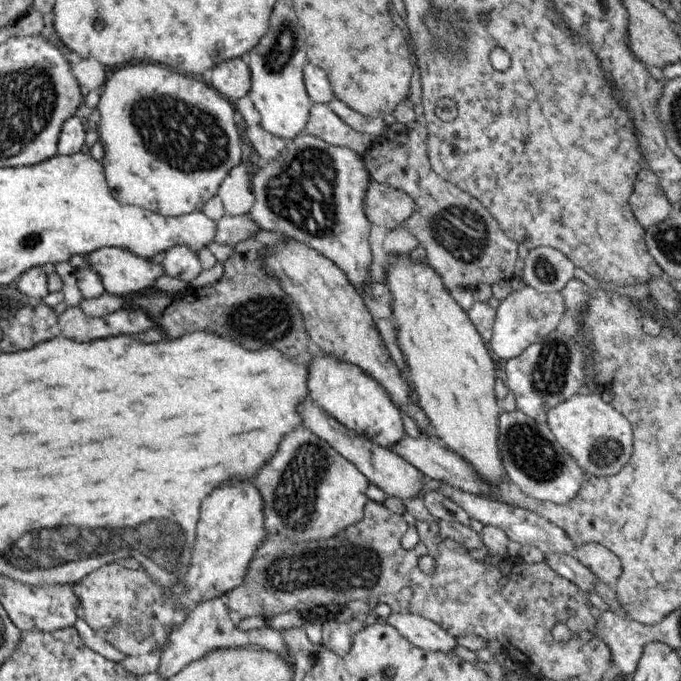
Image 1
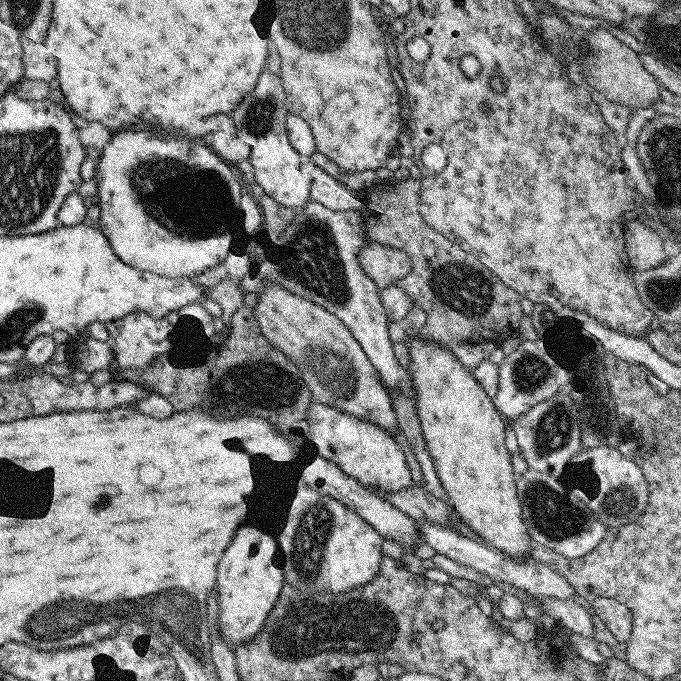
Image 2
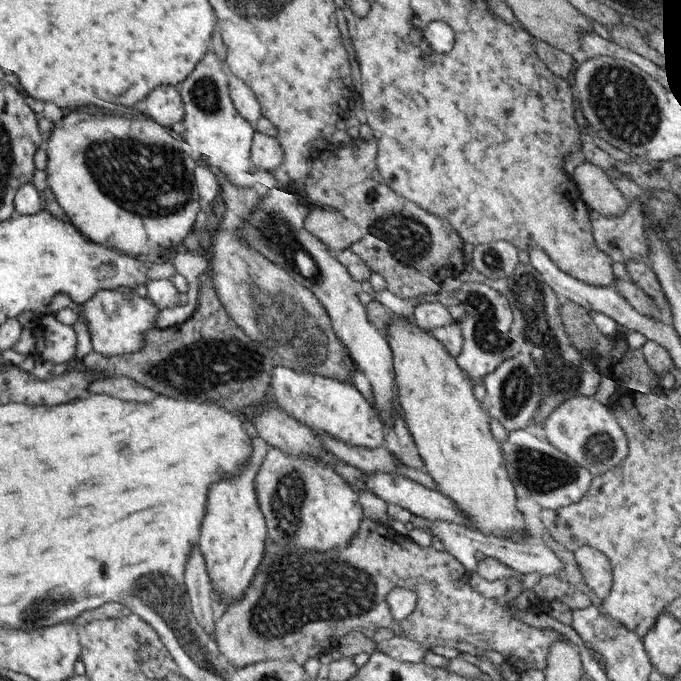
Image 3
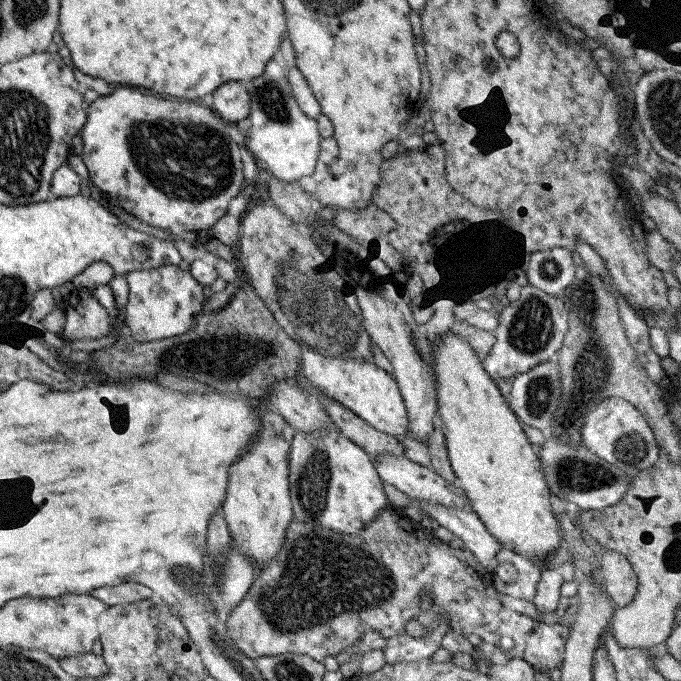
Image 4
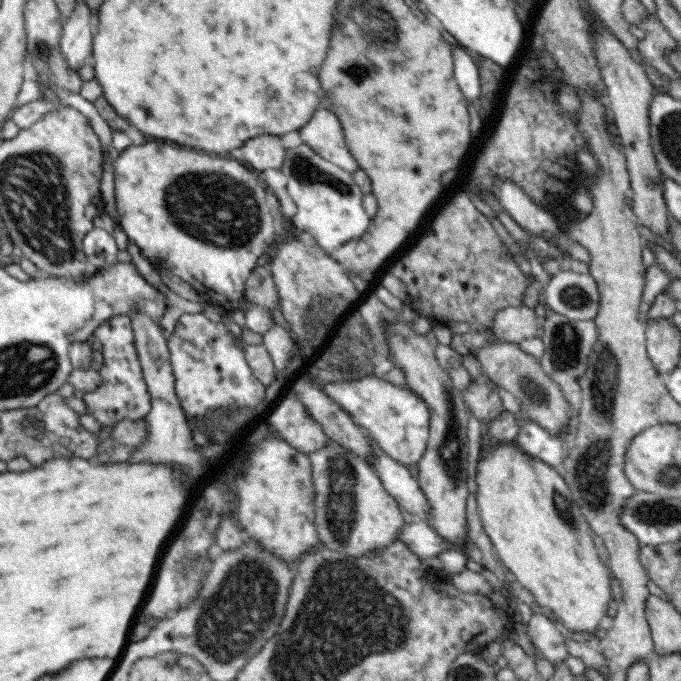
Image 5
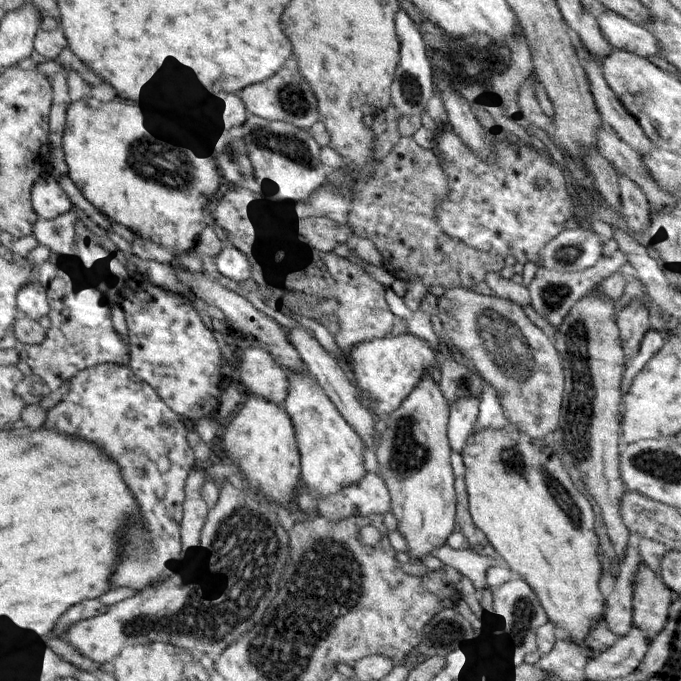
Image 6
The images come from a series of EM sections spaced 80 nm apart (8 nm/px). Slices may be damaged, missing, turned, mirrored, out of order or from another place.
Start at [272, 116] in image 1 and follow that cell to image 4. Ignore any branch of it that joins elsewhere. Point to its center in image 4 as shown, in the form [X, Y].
[288, 143]

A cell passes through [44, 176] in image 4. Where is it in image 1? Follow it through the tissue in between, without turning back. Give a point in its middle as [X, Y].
[13, 105]

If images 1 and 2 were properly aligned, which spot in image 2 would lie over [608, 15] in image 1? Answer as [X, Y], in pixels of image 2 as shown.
[593, 60]

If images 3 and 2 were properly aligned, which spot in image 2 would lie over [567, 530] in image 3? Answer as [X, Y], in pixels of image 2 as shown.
[586, 578]

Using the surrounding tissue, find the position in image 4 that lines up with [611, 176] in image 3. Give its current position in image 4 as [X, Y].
[672, 192]

